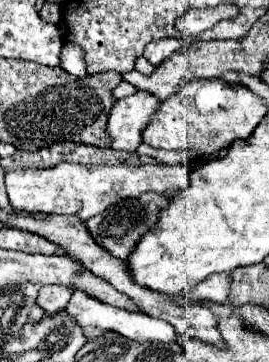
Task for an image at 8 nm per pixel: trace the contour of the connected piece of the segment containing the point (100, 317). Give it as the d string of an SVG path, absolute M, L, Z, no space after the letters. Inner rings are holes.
M75 290L65 312L71 314L79 322L79 326L83 326L83 332L87 332L89 338L95 338L107 330L113 330L113 332L119 332L121 336L125 336L129 340L137 340L137 342L147 342L147 340L151 340L151 342L173 342L173 340L177 340L177 332L171 324L167 324L159 318L153 318L149 314L143 314L143 312L129 312L123 308L105 304L105 302L89 296L83 290Z

